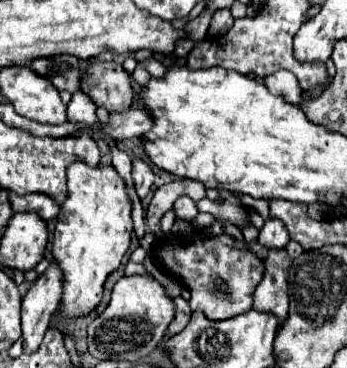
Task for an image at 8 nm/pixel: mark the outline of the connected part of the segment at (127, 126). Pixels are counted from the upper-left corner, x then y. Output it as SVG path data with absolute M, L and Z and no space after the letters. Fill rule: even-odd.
M130 109L126 113L110 113L110 125L102 125L104 133L112 139L132 139L142 137L154 125L148 109Z

